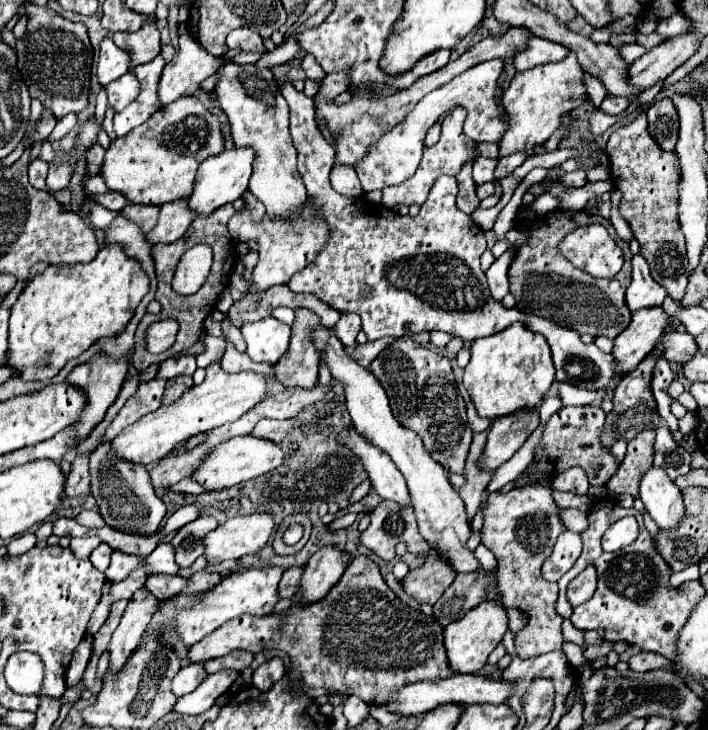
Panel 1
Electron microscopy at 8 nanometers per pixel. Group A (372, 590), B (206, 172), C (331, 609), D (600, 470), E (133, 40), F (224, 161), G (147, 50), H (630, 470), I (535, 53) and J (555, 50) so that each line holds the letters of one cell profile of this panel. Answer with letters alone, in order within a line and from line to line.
A C
B F
D
E G
H
I J

